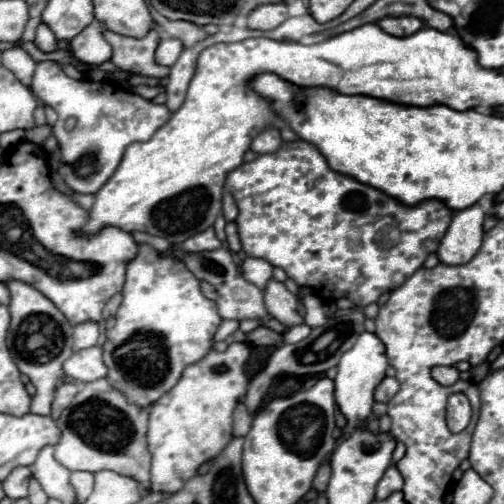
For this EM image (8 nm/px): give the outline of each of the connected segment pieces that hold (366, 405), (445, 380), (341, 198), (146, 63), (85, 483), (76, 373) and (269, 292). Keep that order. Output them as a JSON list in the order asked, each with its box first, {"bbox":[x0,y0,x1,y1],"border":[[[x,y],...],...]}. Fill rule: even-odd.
[{"bbox":[335,332,389,426],"border":[[[363,332],[353,344],[353,348],[345,352],[345,356],[341,356],[337,364],[337,376],[335,376],[335,400],[351,426],[361,426],[367,422],[375,402],[373,392],[377,384],[385,378],[387,366],[389,364],[385,356],[385,344],[371,332]]]},{"bbox":[431,366,459,386],"border":[[[435,366],[431,374],[443,386],[451,386],[459,380],[459,370],[455,366]]]},{"bbox":[225,140,453,306],"border":[[[303,140],[283,142],[277,152],[259,154],[255,160],[243,162],[227,176],[225,190],[233,194],[239,206],[239,216],[235,222],[239,226],[243,252],[283,268],[299,286],[311,286],[323,302],[349,298],[357,306],[367,306],[377,302],[383,292],[399,288],[415,270],[423,266],[431,252],[437,252],[439,242],[453,218],[453,210],[443,200],[423,200],[415,206],[407,206],[369,184],[361,184],[351,176],[333,172],[321,152]],[[367,214],[379,216],[379,220],[363,226],[363,230],[353,230],[351,220]],[[353,238],[361,238],[361,250],[349,248]]]},{"bbox":[103,30,169,78],"border":[[[105,30],[103,36],[113,48],[111,62],[117,68],[141,76],[155,76],[155,78],[165,78],[169,74],[167,66],[155,62],[155,48],[159,46],[157,30],[149,30],[147,36],[143,38],[121,36],[109,30]]]},{"bbox":[71,472,93,502],"border":[[[71,472],[71,484],[77,492],[79,502],[85,502],[93,490],[93,474],[91,472]]]},{"bbox":[63,346,107,382],"border":[[[91,346],[85,350],[73,352],[69,356],[69,360],[65,360],[63,372],[77,382],[93,382],[93,380],[105,378],[107,368],[105,368],[105,362],[101,358],[101,348]]]},{"bbox":[263,278,303,328],"border":[[[271,278],[263,290],[263,296],[265,296],[265,308],[275,320],[285,324],[287,328],[303,324],[303,318],[297,312],[297,296],[291,294],[283,282]]]}]

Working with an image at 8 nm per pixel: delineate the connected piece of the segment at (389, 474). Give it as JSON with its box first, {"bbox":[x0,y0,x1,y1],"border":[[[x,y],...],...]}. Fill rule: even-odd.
{"bbox":[377,464,403,500],"border":[[[391,464],[391,466],[385,470],[381,482],[377,484],[377,500],[385,500],[387,496],[391,496],[393,492],[397,492],[397,490],[401,490],[401,488],[403,488],[403,476],[401,476],[401,472],[395,468],[395,464]]]}

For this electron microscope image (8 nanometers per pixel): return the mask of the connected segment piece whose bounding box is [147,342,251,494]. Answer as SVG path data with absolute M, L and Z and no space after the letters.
M245 342L231 344L225 352L211 350L201 362L183 370L181 380L149 412L147 446L151 452L151 490L173 494L183 488L199 466L217 456L233 438L231 414L247 392L247 362L251 348Z

